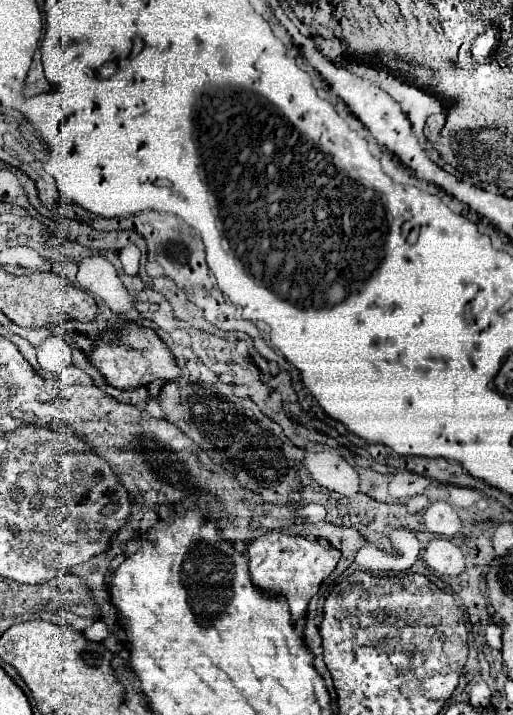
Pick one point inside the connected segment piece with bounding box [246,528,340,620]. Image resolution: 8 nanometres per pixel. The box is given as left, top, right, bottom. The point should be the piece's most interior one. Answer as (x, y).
(295, 567)

